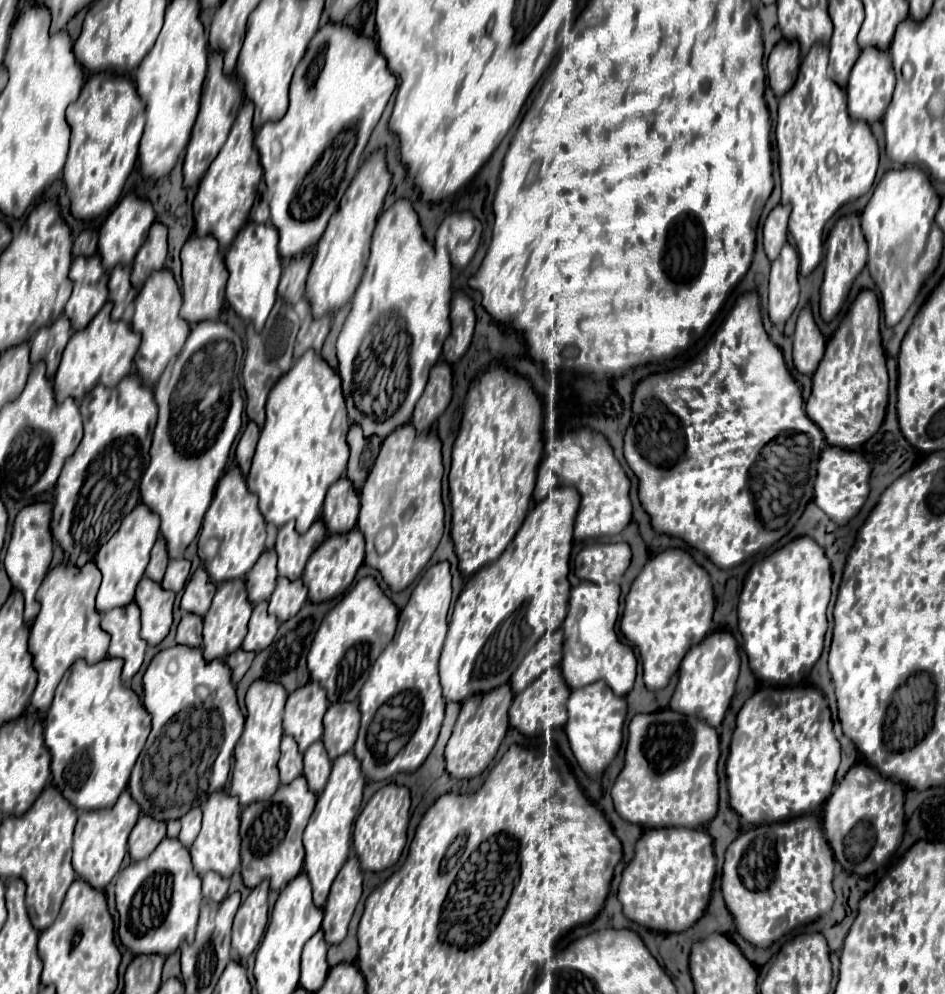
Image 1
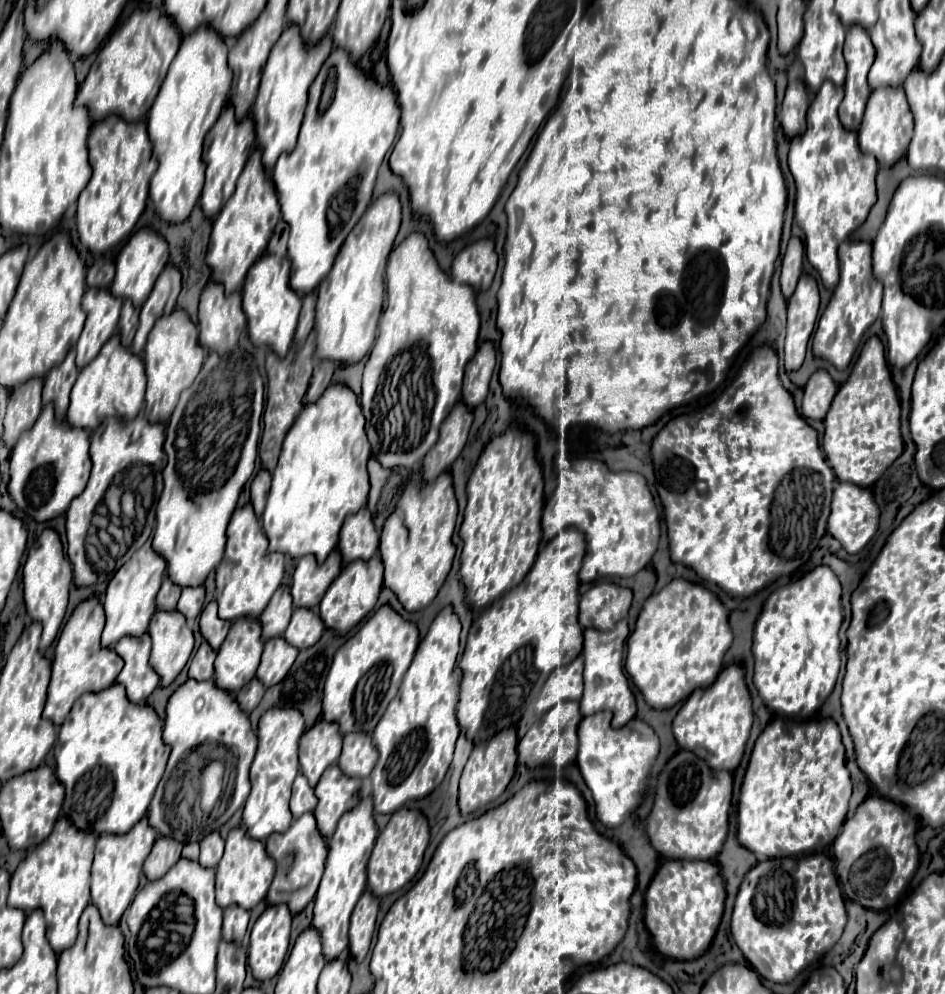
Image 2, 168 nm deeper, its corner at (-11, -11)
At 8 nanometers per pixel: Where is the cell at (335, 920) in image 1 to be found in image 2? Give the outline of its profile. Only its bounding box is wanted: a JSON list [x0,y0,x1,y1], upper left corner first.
[348,889,378,963]

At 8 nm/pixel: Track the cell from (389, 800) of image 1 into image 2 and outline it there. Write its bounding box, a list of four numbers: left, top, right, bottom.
[368,807,430,897]

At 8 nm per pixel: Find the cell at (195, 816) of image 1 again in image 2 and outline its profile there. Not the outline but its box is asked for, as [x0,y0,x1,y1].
[200,831,224,867]

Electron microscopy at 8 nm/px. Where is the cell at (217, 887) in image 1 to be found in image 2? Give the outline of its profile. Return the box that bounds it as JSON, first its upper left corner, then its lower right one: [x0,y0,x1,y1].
[222,905,248,941]

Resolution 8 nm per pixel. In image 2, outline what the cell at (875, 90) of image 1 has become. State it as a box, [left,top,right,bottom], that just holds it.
[858,87,914,165]

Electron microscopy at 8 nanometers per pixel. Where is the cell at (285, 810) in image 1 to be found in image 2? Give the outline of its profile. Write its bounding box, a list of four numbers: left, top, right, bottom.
[264,811,328,913]

